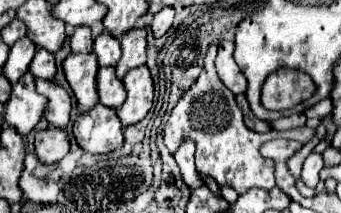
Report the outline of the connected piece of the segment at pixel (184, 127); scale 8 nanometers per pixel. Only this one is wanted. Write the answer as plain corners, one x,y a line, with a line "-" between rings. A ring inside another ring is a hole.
216,43
210,45
206,61
204,61
204,71
172,109
172,115
164,127
164,143
170,149
170,153
176,153
176,149
184,141
188,139
194,141
198,173
212,177
220,187
230,185
238,193
244,193
252,187
272,189
274,187
274,161
264,159
260,155
260,145
276,137
296,139
302,145
306,145
316,135
316,129
310,129
304,125
304,127
296,127
288,131
270,131
264,135
248,129
242,121
242,111
236,103
234,93
224,87
224,83
220,81
216,73
216,67
214,67
216,47
218,47

